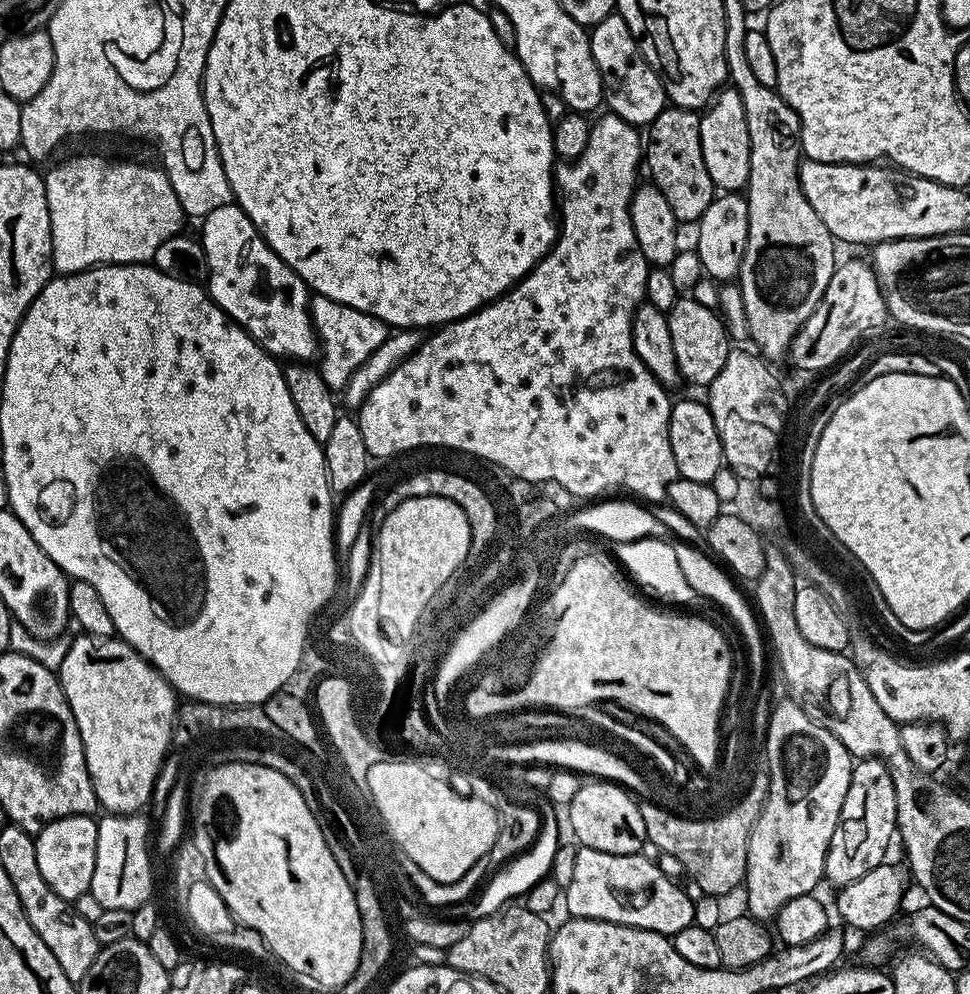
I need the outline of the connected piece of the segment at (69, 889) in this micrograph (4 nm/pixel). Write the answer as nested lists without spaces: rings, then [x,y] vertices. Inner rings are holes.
[[[67,816],[49,820],[35,833],[38,870],[46,878],[46,886],[58,894],[58,898],[75,902],[92,887],[94,862],[98,854],[98,823],[92,816]]]

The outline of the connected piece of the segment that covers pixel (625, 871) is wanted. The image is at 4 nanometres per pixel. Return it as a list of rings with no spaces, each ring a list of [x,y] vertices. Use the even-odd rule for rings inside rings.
[[[577,847],[574,878],[570,878],[570,886],[562,892],[562,904],[568,907],[567,915],[578,920],[605,920],[611,924],[625,924],[669,938],[676,936],[678,930],[686,930],[686,926],[693,924],[696,919],[693,897],[688,897],[654,861],[646,857],[644,854],[606,854],[602,850]]]

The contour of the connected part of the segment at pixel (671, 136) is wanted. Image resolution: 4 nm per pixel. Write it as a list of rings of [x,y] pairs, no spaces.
[[[666,106],[654,122],[646,128],[646,172],[651,183],[662,190],[677,222],[699,221],[714,199],[712,179],[702,159],[699,111],[690,108]]]

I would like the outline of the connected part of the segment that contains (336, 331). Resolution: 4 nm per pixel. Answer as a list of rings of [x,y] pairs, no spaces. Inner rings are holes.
[[[319,294],[309,299],[308,313],[312,315],[312,325],[316,331],[321,359],[318,370],[322,374],[322,382],[334,390],[343,390],[350,382],[354,370],[358,370],[358,366],[362,366],[362,362],[366,362],[366,358],[370,358],[370,354],[374,354],[374,350],[378,350],[378,346],[382,346],[390,334],[388,325],[378,318]]]

